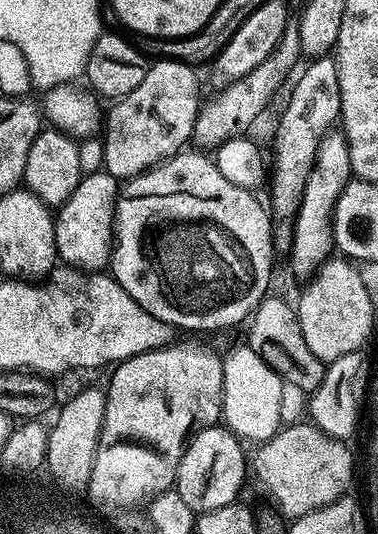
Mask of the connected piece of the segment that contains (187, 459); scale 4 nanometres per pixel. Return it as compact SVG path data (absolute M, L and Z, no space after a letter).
M215 425L195 431L180 457L176 490L196 513L220 509L235 502L242 491L242 482L248 479L248 455L242 452L243 440L225 426Z

